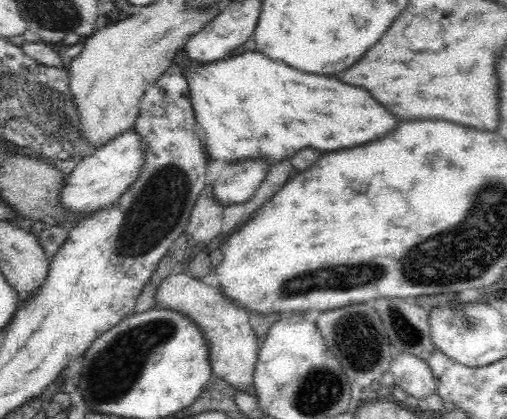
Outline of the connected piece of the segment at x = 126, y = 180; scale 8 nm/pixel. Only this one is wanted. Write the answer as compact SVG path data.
M133 129L122 132L108 144L97 148L92 154L77 161L73 171L65 177L59 192L59 205L76 215L89 215L108 206L137 179L145 164L145 144Z

